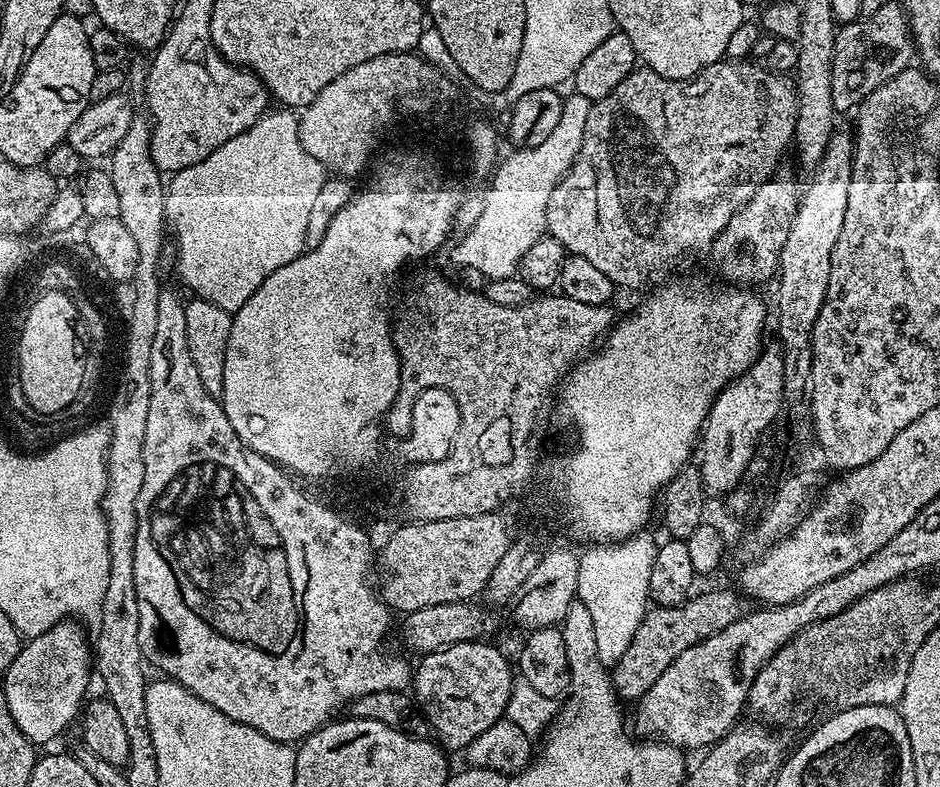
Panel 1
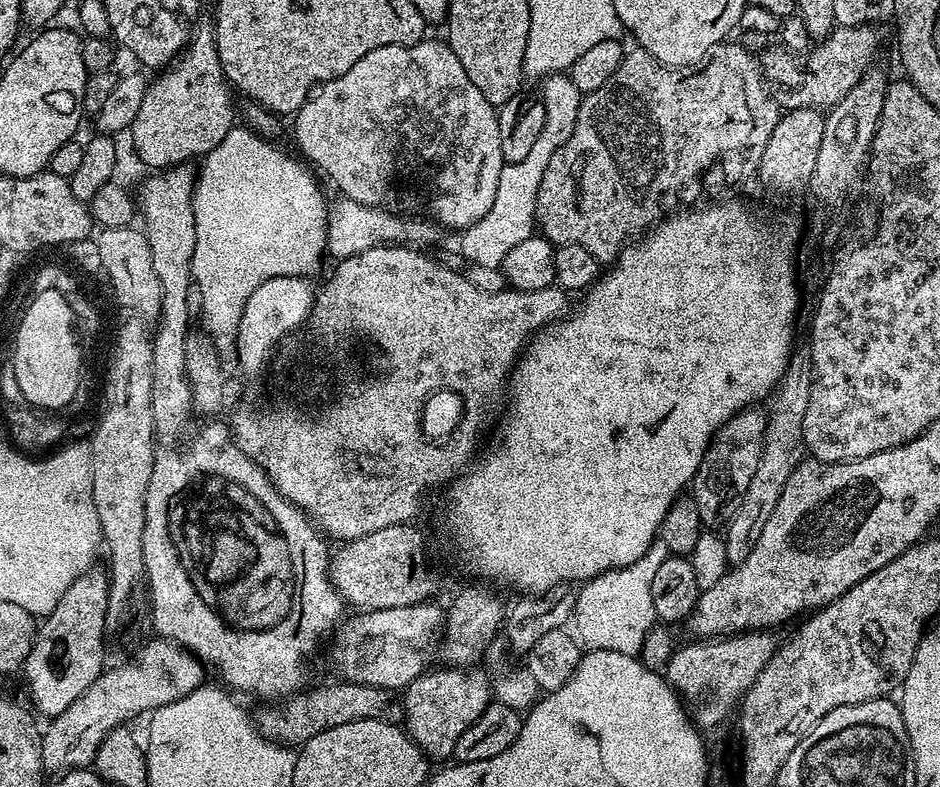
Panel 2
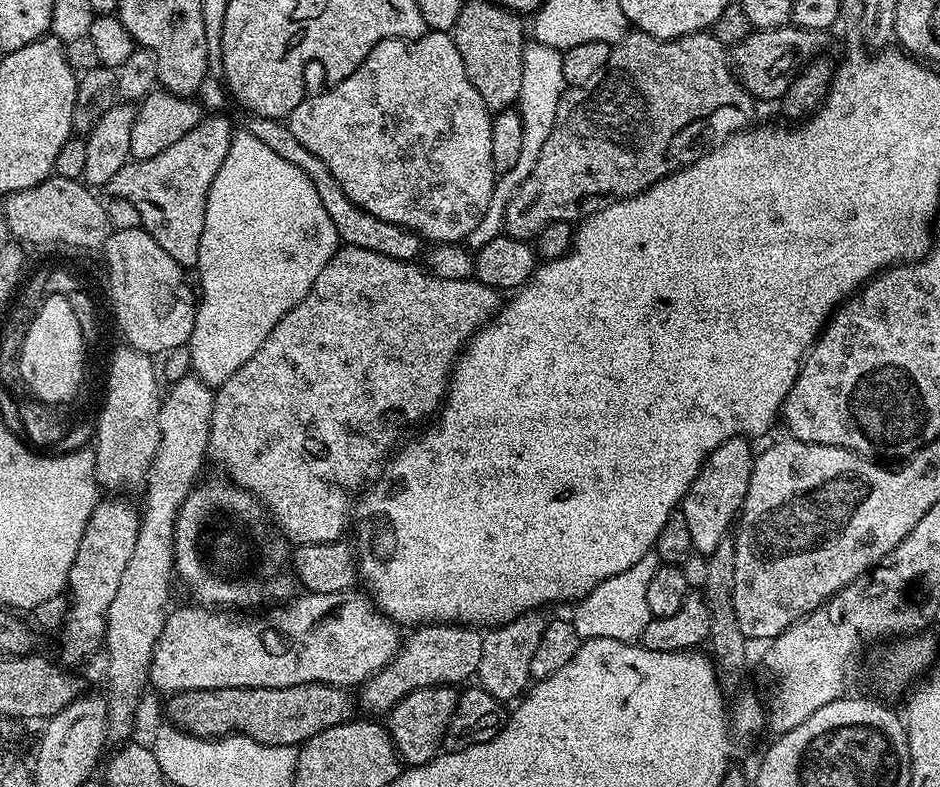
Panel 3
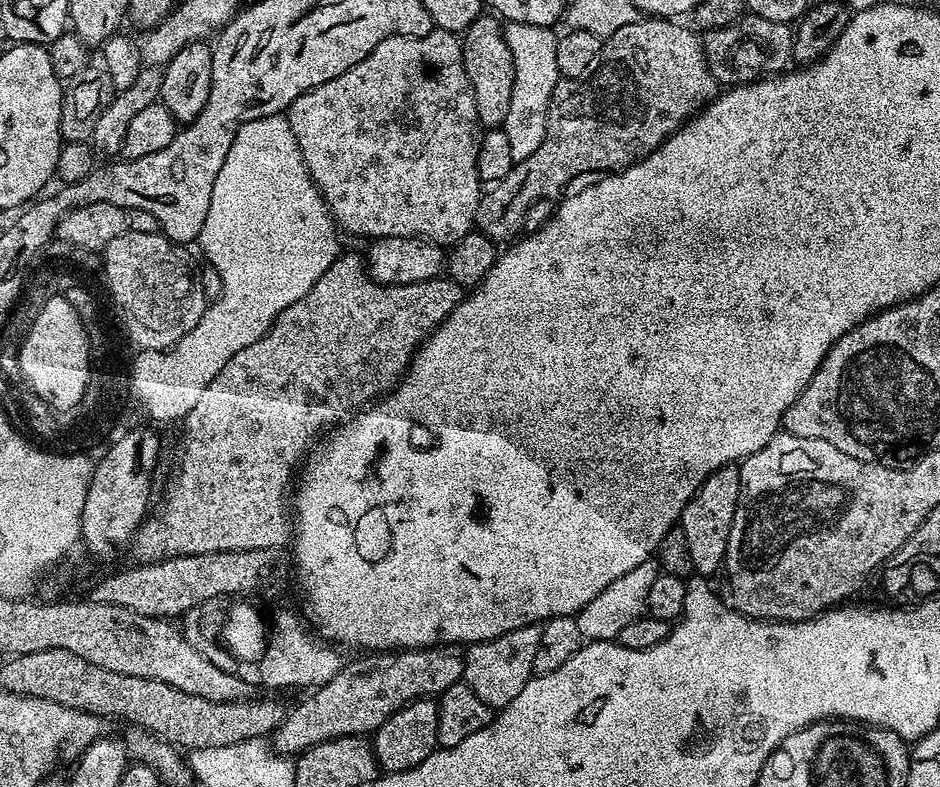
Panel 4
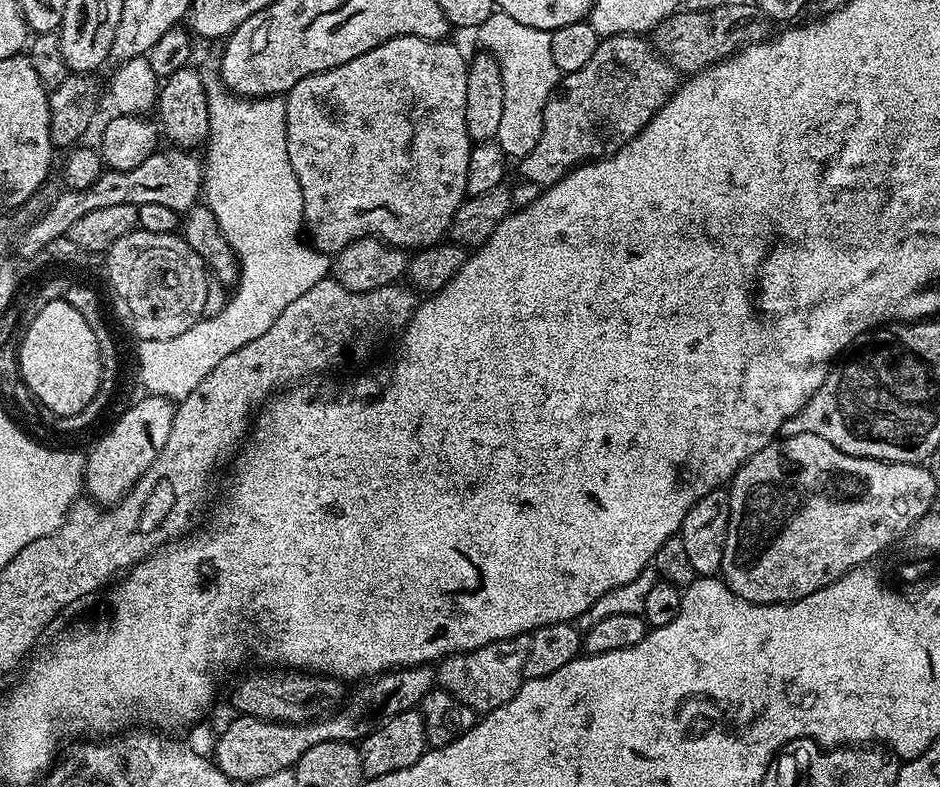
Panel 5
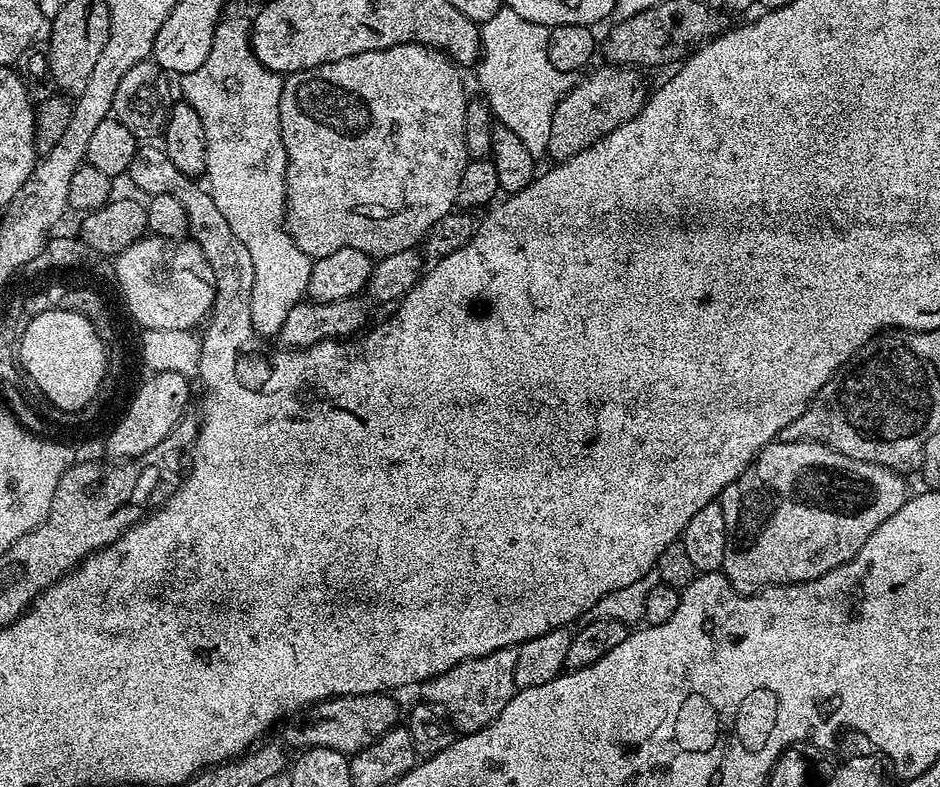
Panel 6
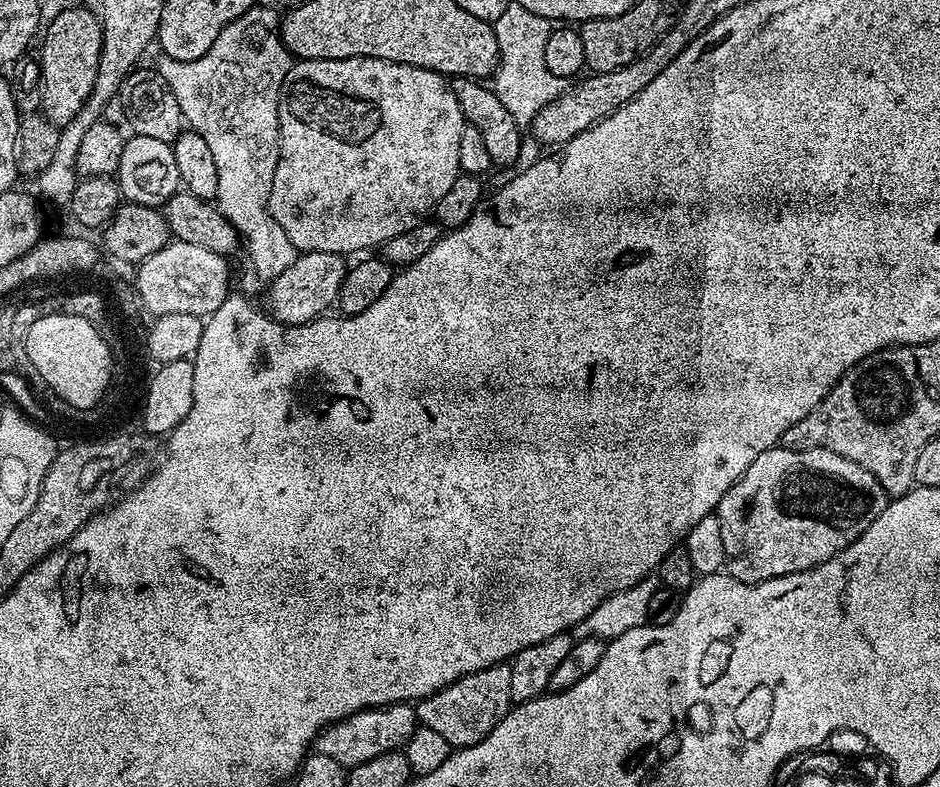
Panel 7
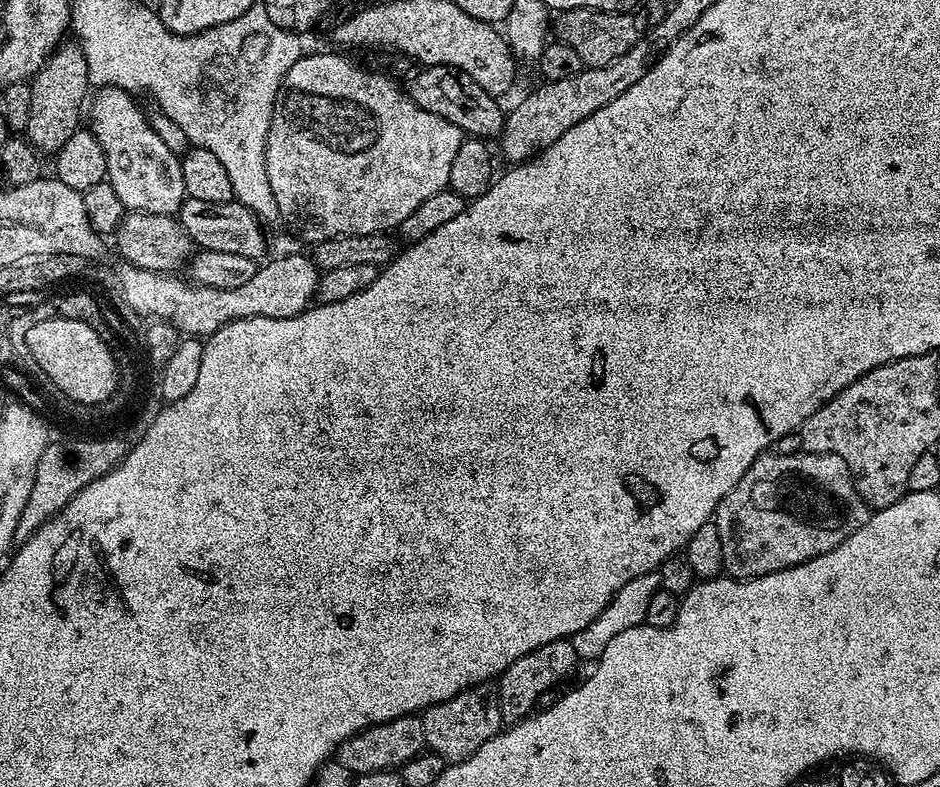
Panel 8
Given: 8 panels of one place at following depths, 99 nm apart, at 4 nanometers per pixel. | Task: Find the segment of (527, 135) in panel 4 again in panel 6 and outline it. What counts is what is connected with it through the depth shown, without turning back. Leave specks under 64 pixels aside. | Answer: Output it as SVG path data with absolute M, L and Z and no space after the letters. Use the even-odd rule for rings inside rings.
M502 7L494 18L480 25L480 59L474 71L480 79L483 99L488 101L492 115L498 121L499 127L508 128L526 146L531 156L540 158L547 153L550 142L550 126L554 118L554 110L562 97L572 89L573 77L567 72L558 70L550 62L548 53L549 28L538 22L530 22L514 14L514 10Z

